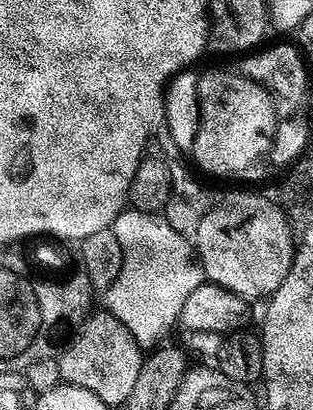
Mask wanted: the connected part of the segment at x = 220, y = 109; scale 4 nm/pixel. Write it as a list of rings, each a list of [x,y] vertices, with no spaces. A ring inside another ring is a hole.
[[[202,71],[198,76],[198,99],[199,127],[196,129],[192,155],[200,170],[210,175],[238,177],[244,169],[257,164],[267,154],[280,116],[274,111],[272,97],[259,83],[254,83],[241,73],[233,75],[230,71]]]

